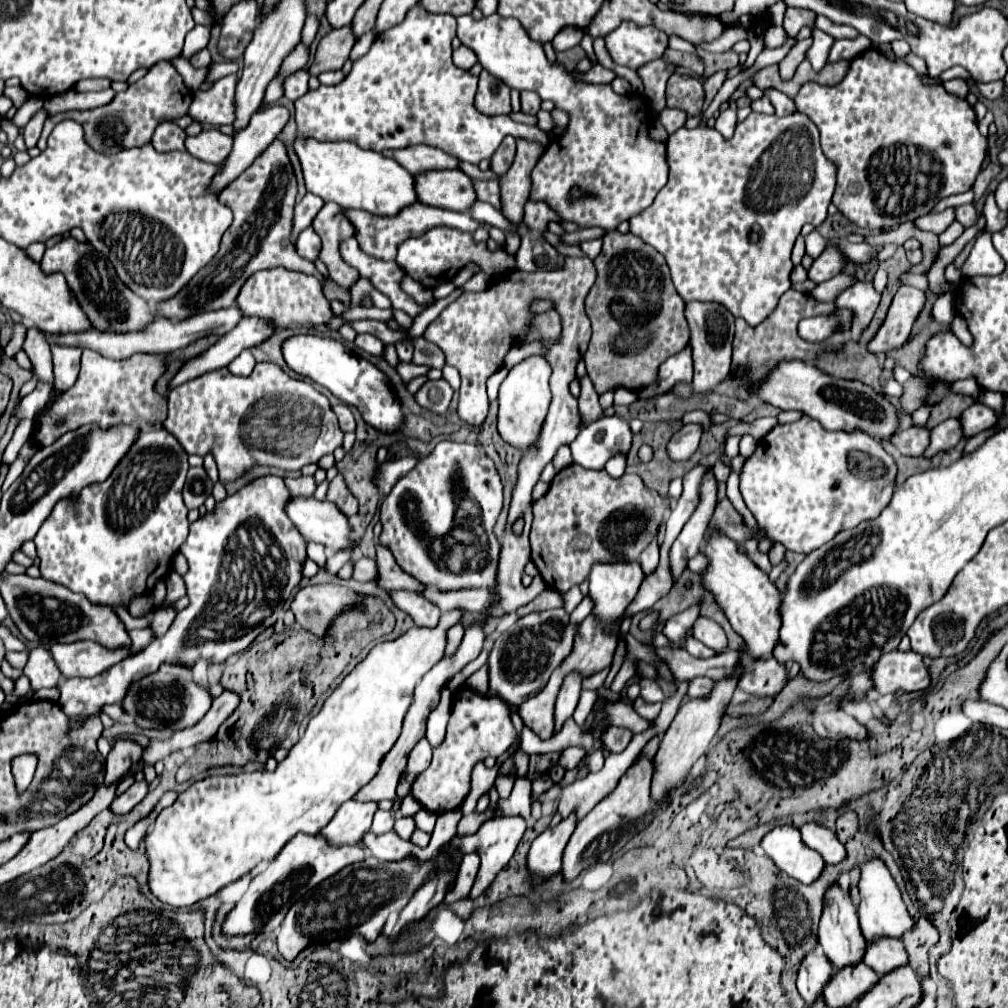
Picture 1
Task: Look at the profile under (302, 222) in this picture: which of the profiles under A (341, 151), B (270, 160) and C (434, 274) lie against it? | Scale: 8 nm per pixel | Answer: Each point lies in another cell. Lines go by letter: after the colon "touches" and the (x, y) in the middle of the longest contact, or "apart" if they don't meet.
A: touches (317, 196)
B: touches (292, 225)
C: apart

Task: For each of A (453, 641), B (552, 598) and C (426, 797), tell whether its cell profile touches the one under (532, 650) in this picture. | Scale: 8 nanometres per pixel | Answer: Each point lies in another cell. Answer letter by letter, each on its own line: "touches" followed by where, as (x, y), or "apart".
A: apart
B: touches (540, 610)
C: touches (493, 697)

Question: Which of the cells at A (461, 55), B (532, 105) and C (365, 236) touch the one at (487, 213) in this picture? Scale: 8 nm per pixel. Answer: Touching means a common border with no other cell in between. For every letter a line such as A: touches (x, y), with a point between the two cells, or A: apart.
A: apart
B: apart
C: touches (477, 221)

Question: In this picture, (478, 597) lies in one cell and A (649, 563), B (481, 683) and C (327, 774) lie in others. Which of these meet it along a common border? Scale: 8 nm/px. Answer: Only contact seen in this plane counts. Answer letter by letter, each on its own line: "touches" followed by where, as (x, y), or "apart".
A: apart
B: apart
C: touches (453, 609)

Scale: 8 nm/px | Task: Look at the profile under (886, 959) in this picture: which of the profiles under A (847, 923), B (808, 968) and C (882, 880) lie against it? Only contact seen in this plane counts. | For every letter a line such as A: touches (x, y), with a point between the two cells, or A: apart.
A: touches (864, 951)
B: apart
C: touches (882, 936)

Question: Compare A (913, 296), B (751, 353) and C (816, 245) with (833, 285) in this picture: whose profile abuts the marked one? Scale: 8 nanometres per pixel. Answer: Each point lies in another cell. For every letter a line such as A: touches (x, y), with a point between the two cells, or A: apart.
A: apart
B: touches (820, 300)
C: apart

